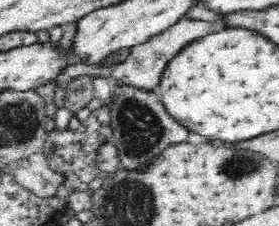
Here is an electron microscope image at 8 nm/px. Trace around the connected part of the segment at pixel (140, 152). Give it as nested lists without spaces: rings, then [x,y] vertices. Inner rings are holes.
[[[112,85],[113,143],[119,152],[120,165],[127,171],[145,171],[149,163],[153,163],[167,147],[183,143],[189,139],[189,131],[173,121],[173,117],[165,111],[157,91],[140,91],[126,85]]]

